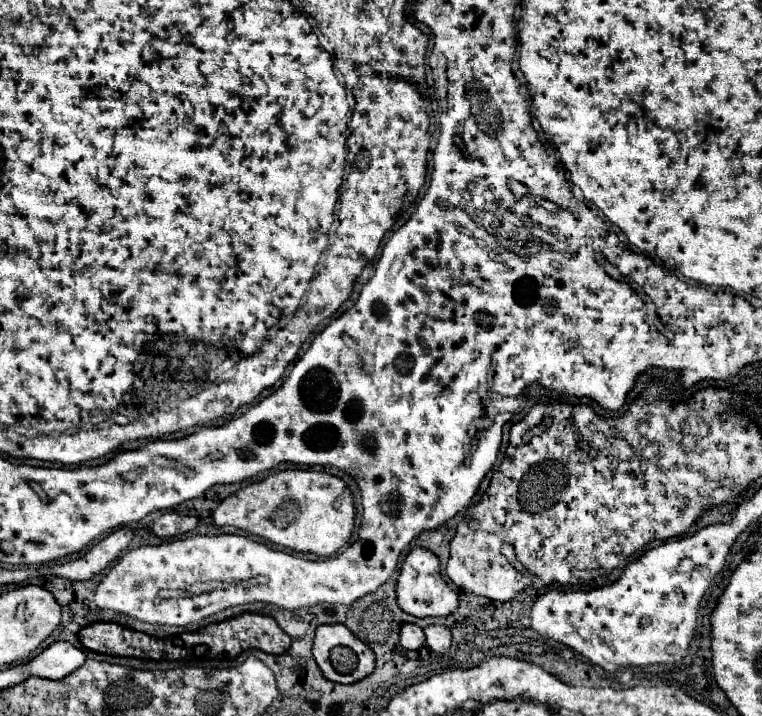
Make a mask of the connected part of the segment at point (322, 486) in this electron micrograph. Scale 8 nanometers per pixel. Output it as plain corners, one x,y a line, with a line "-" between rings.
282,470
230,494
214,510
216,526
234,526
272,544
318,556
336,554
354,530
354,500
344,480
316,470

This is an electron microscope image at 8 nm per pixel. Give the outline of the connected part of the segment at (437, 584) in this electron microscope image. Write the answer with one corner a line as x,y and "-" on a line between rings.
412,548
410,554
406,556
396,582
396,600
406,614
412,614
416,618
448,616
458,608
458,594
440,576
438,558
426,548

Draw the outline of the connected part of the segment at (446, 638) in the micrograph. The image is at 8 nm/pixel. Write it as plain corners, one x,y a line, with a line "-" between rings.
428,626
424,628
424,636
426,636
426,644
438,654
450,648
450,630
444,626

